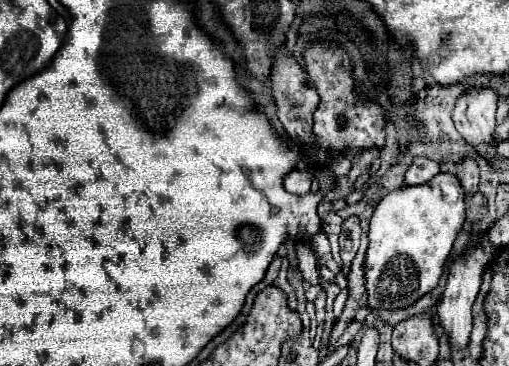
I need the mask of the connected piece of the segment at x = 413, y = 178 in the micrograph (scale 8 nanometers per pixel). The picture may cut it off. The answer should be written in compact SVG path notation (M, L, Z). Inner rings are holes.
M415 161L405 175L405 183L407 185L423 185L429 179L433 179L437 173L439 173L439 163L435 163L435 161L423 161L423 163Z

